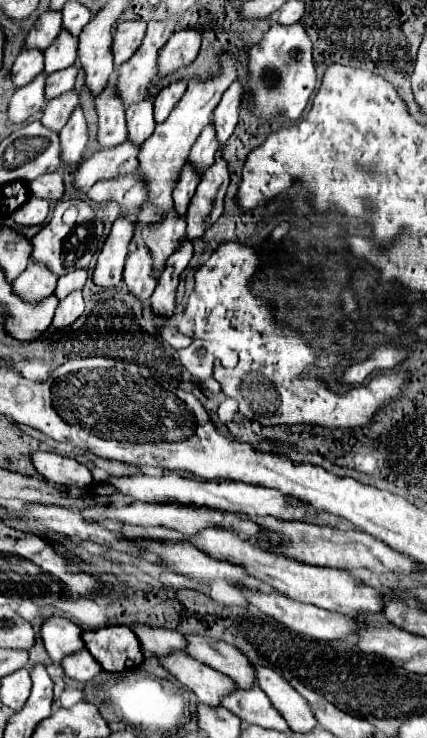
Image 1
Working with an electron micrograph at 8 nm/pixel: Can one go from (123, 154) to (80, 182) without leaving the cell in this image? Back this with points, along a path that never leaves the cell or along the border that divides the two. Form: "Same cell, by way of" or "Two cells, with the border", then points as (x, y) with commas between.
Same cell, by way of (105, 167)

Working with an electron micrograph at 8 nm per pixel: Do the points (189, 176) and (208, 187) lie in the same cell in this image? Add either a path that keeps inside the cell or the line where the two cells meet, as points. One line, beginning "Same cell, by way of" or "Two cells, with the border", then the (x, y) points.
Two cells, with the border (186, 215), (189, 202), (191, 201), (191, 198), (193, 197), (195, 190), (197, 189), (198, 183), (201, 181), (202, 173)

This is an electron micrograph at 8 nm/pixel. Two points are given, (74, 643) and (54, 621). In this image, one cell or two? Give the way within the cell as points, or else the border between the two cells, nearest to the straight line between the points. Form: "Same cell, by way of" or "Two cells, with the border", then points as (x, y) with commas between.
Same cell, by way of (58, 637)

